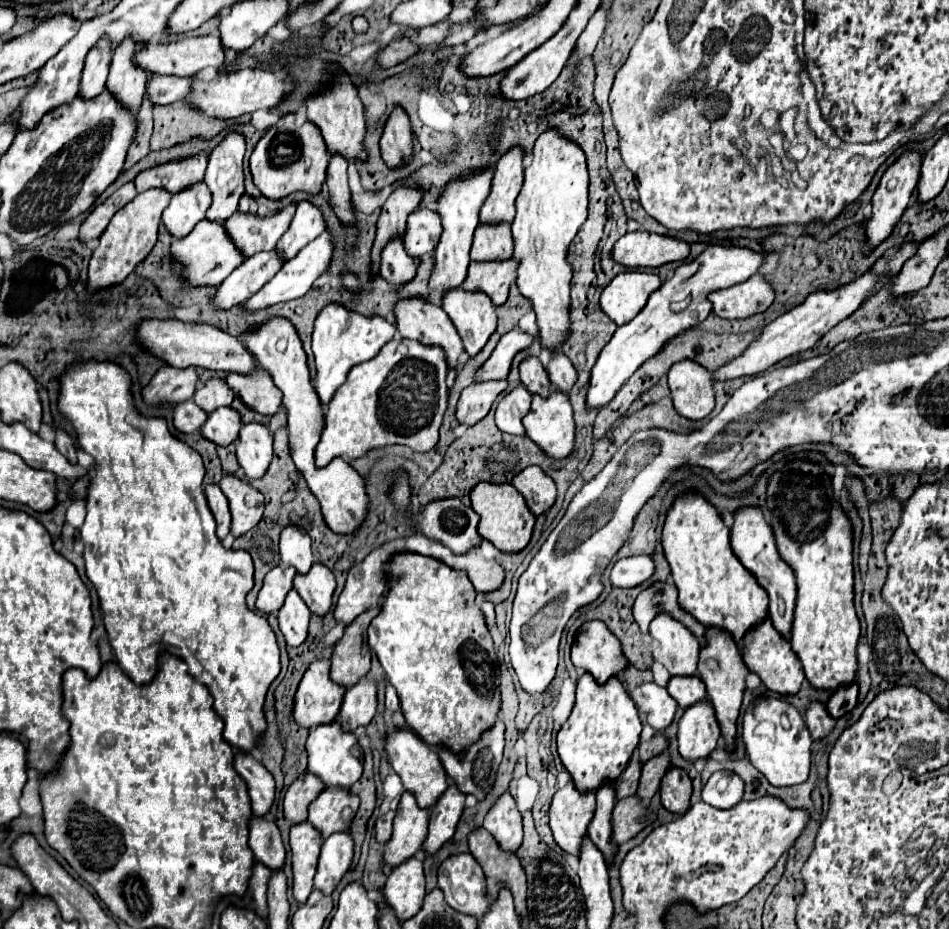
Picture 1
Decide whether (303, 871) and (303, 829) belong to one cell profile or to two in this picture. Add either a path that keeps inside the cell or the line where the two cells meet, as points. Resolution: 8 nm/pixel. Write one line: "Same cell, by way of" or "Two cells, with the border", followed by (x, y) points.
Same cell, by way of (293, 839)

